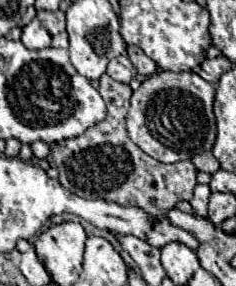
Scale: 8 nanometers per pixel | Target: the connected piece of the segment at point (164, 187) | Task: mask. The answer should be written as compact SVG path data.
M103 74L99 78L99 94L107 104L107 116L99 126L93 126L83 136L53 144L51 156L59 172L59 182L75 196L87 200L107 200L119 206L137 206L145 210L153 220L165 218L171 208L181 200L193 198L197 170L191 160L163 164L147 156L139 146L131 142L125 130L125 114L129 110L131 86L113 80Z

